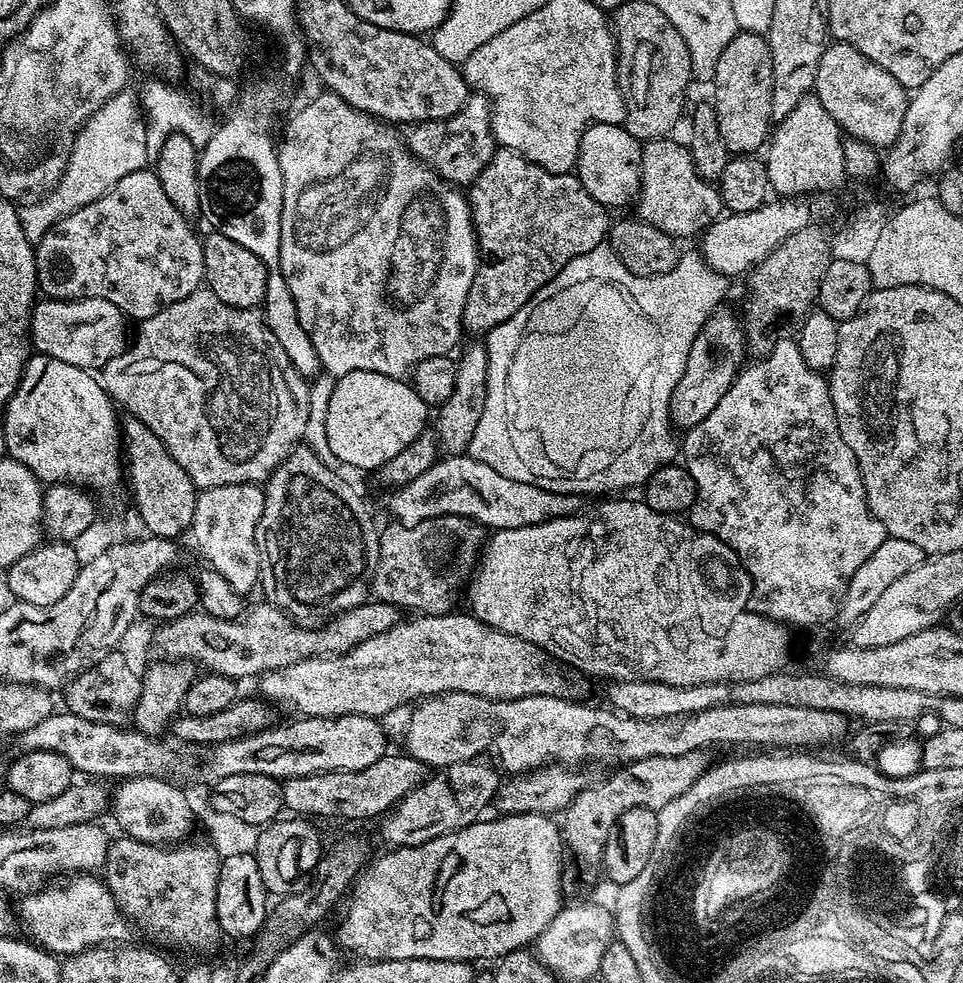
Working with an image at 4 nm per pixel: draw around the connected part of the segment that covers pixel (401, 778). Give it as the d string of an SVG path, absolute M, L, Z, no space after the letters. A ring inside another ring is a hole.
M386 754L374 762L374 766L362 770L289 776L282 784L284 808L300 818L337 816L340 820L368 820L371 816L383 817L426 779L425 764L407 754L392 755Z

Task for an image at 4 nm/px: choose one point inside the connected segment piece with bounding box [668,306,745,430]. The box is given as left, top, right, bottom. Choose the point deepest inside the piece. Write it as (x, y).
(714, 363)

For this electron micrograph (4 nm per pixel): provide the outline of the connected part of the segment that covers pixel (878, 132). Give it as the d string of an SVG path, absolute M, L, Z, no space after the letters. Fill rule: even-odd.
M839 42L829 43L825 47L822 62L818 66L814 95L820 99L822 106L826 106L830 118L834 118L841 133L858 138L867 144L873 144L878 150L887 149L898 138L902 130L902 118L906 114L910 99L906 89L894 77L886 74L882 66L870 62L870 58L863 56L856 48Z

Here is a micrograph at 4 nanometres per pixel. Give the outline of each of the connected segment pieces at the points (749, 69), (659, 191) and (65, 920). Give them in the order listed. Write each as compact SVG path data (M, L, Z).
M737 31L730 46L726 46L726 50L722 50L722 58L718 58L714 87L716 87L714 107L718 118L718 131L722 133L722 142L726 142L729 153L759 153L759 148L761 151L765 147L770 136L770 129L774 124L772 119L772 59L767 39L754 32Z
M673 138L647 141L640 150L640 194L634 201L635 215L658 226L673 238L703 233L721 215L720 193L698 174L683 143Z
M76 874L69 880L72 881L64 885L56 884L60 882L49 883L39 890L27 893L21 899L24 901L18 904L18 920L22 928L25 928L33 937L28 936L45 951L59 954L64 958L74 956L78 952L84 952L87 948L108 946L113 942L127 941L129 939L129 921L120 915L120 910L116 907L114 898L110 894L110 890L105 886L103 879L92 874Z

